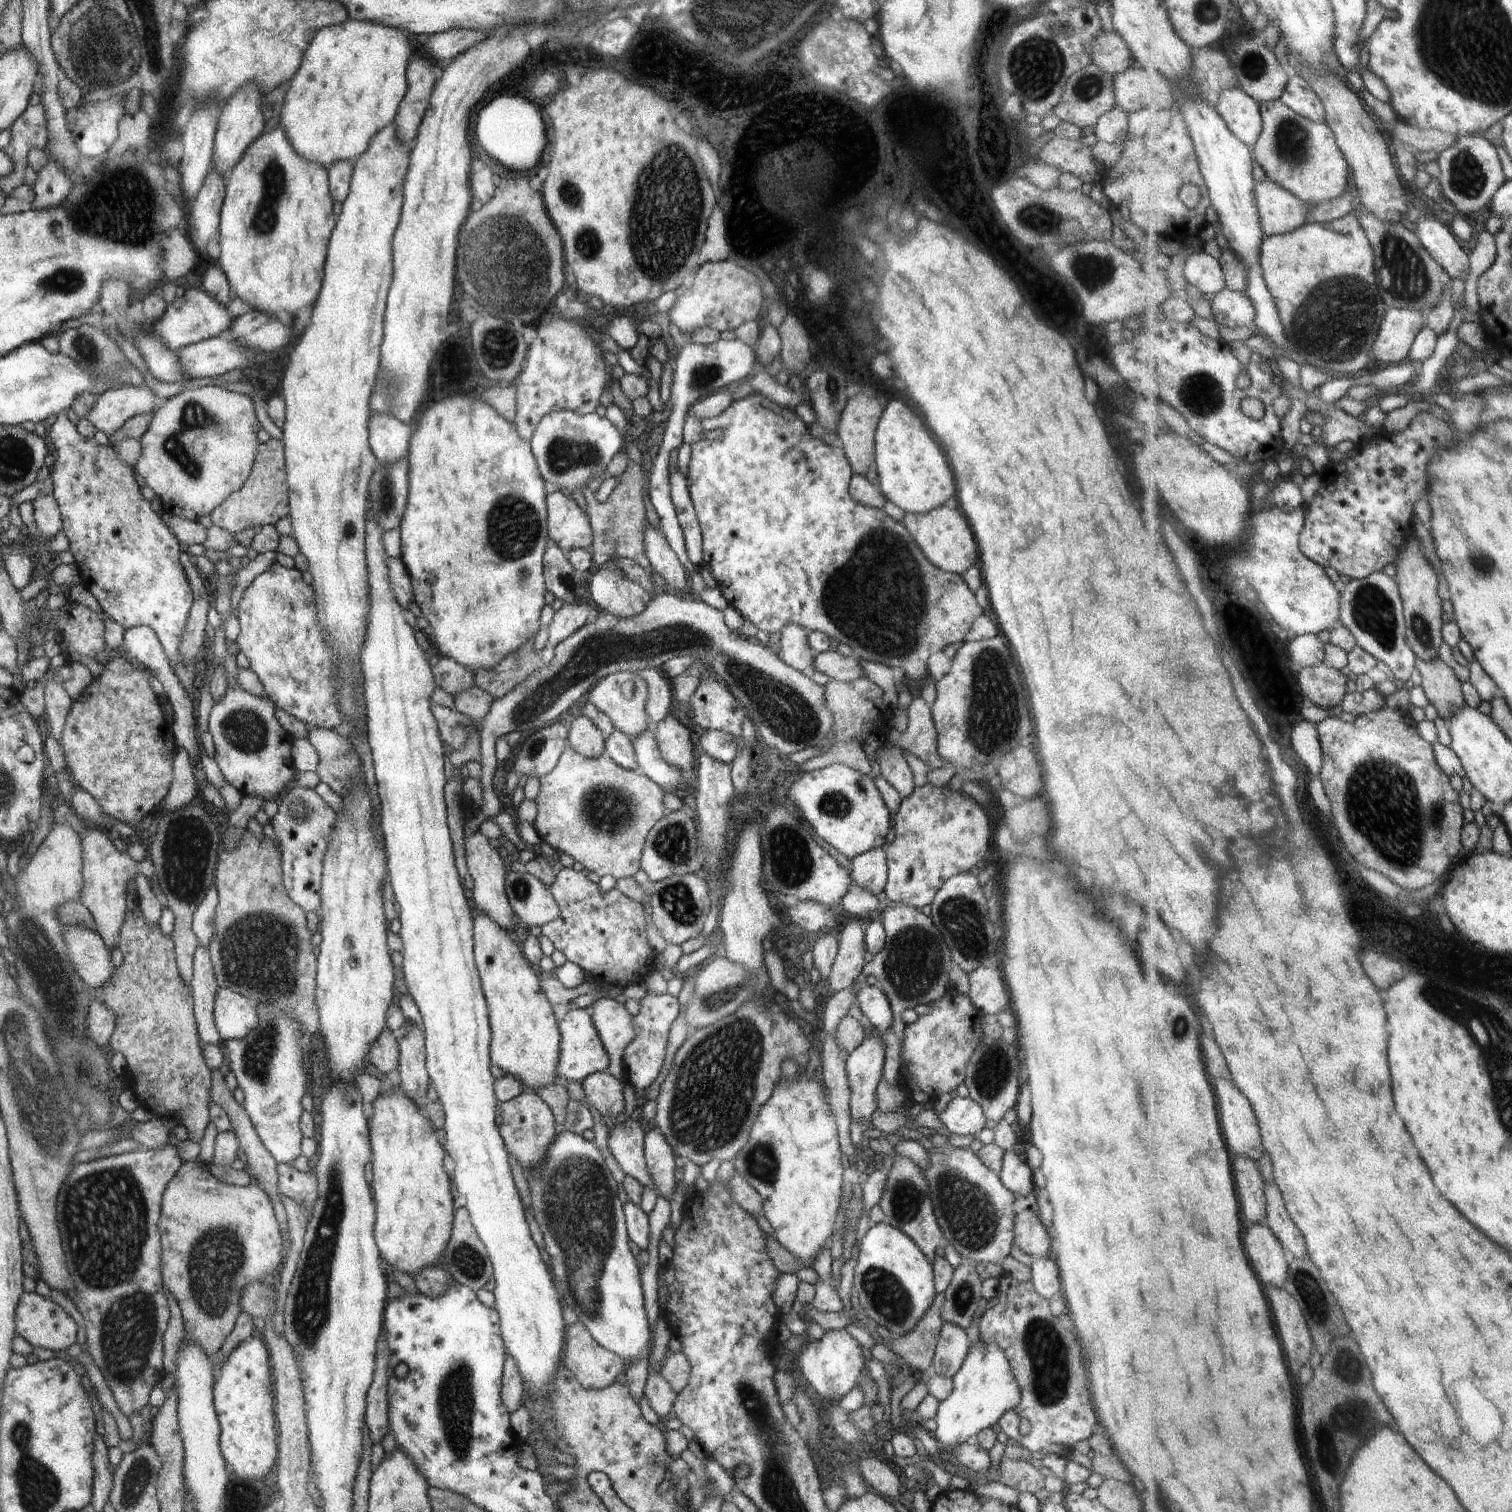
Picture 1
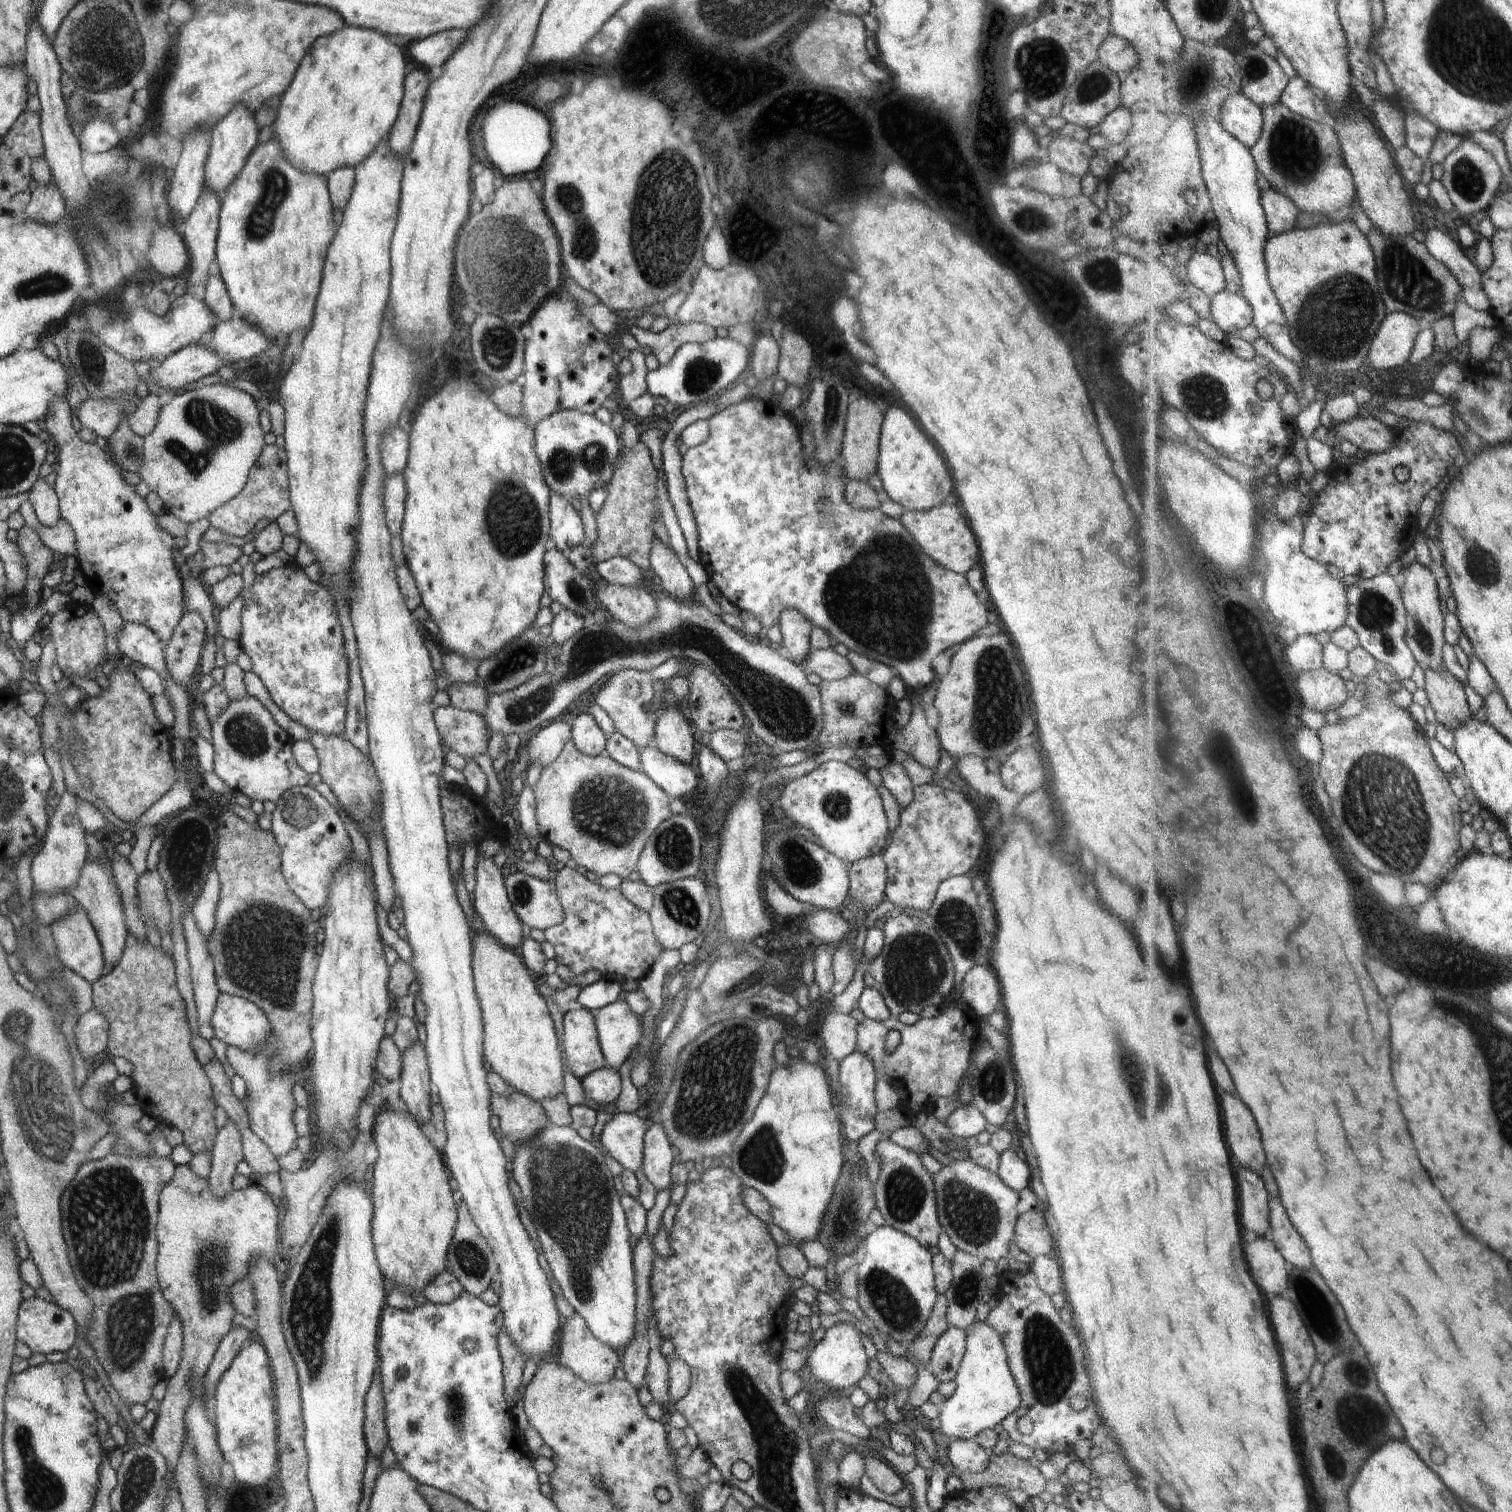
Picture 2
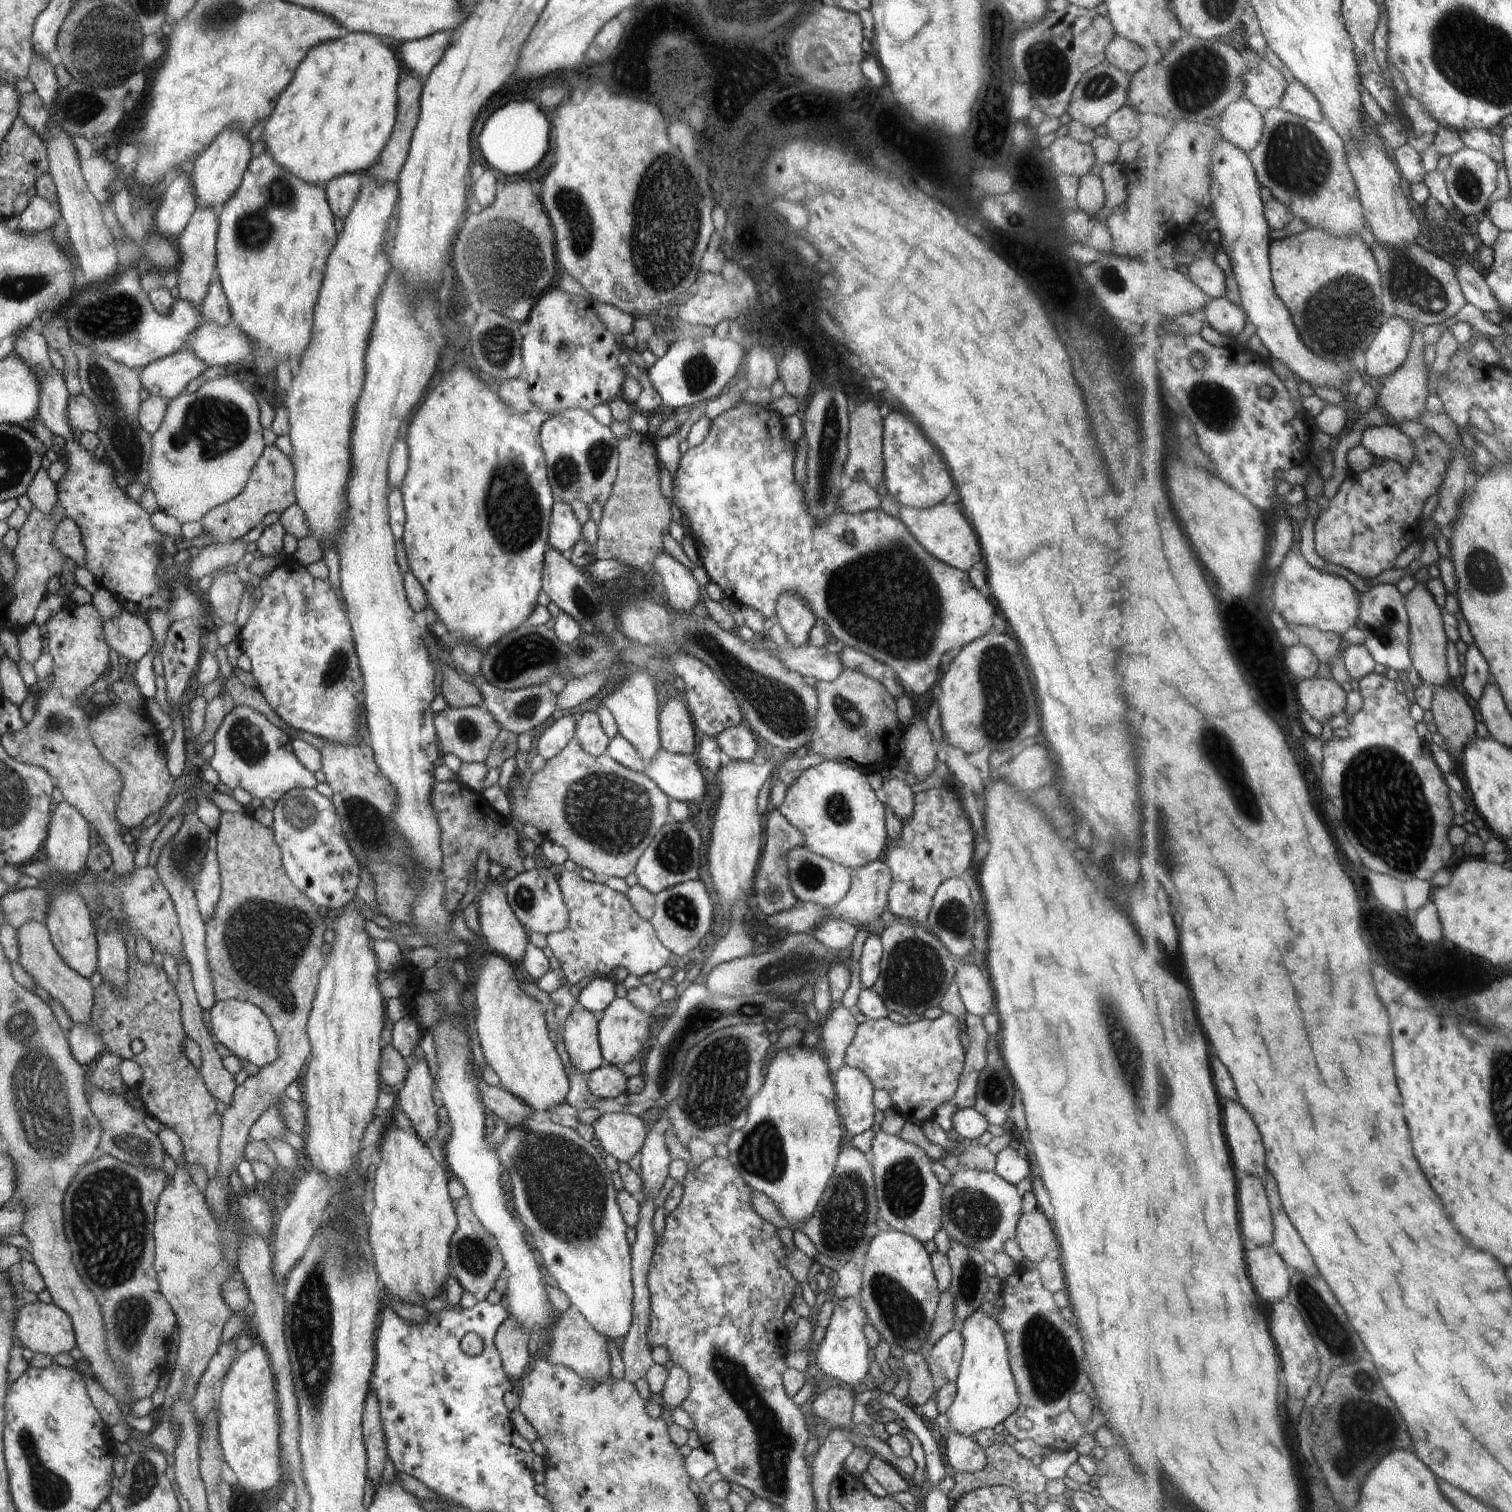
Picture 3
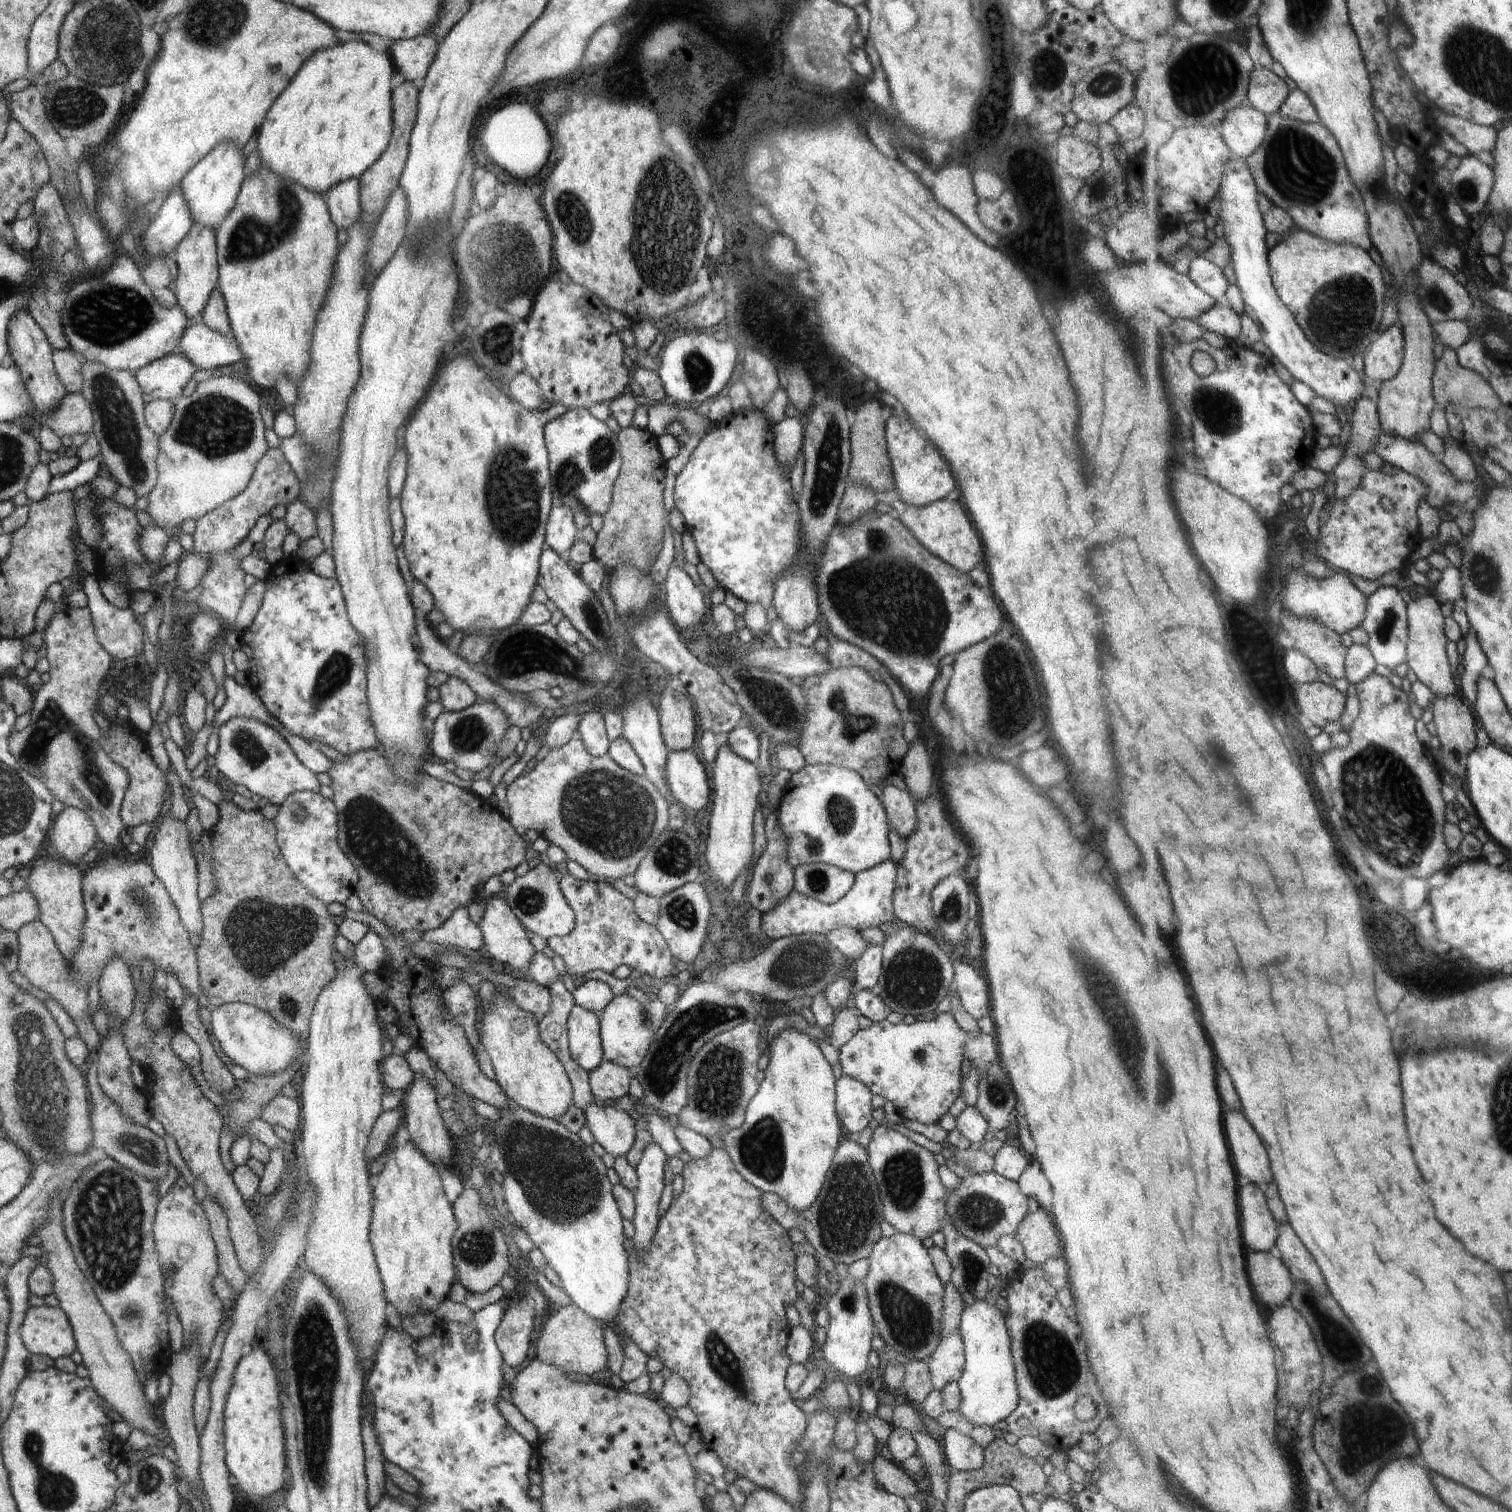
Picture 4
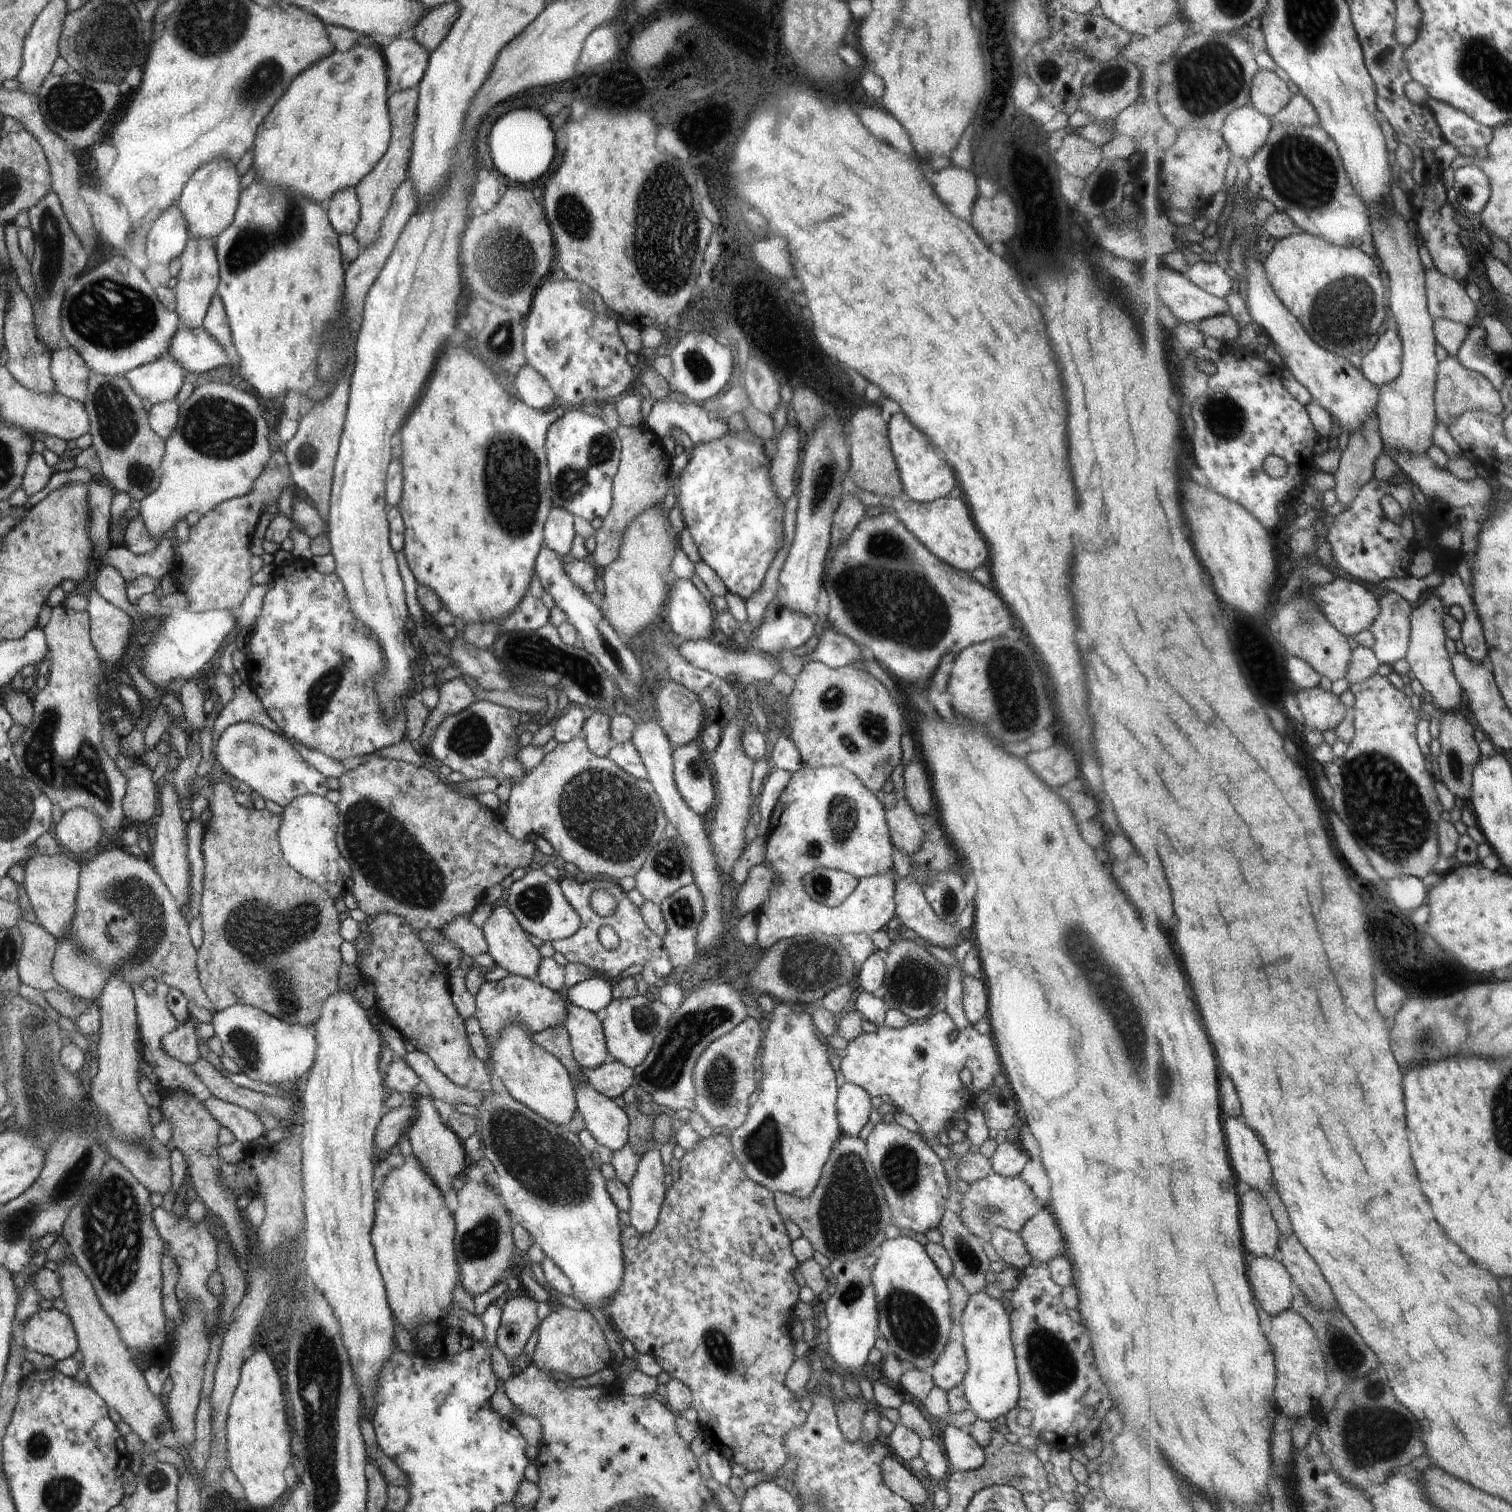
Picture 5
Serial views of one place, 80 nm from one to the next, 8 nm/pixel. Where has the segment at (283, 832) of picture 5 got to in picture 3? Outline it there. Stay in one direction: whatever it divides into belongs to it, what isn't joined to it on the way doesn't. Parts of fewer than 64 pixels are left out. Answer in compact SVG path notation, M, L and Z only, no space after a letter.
M296 788L286 792L276 801L274 808L274 824L271 829L274 841L281 851L282 866L292 884L308 898L316 907L326 906L330 910L337 910L346 906L350 900L357 897L359 883L359 863L356 861L352 848L348 848L348 842L344 838L344 830L336 808L331 800L319 794L315 789Z

